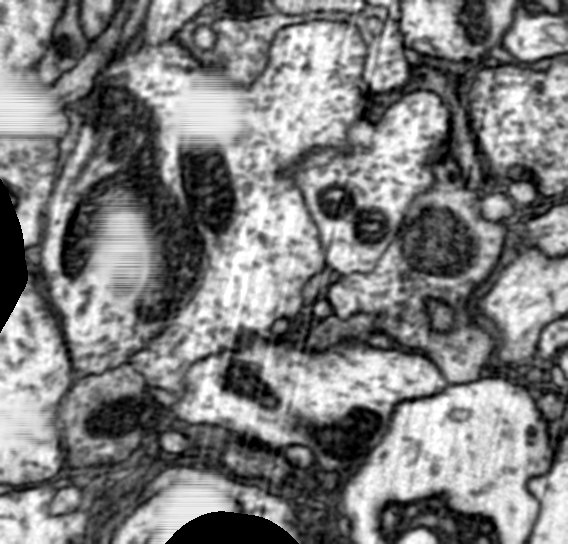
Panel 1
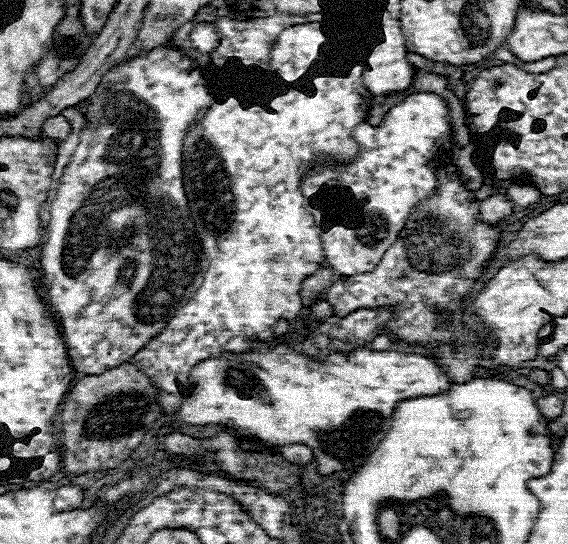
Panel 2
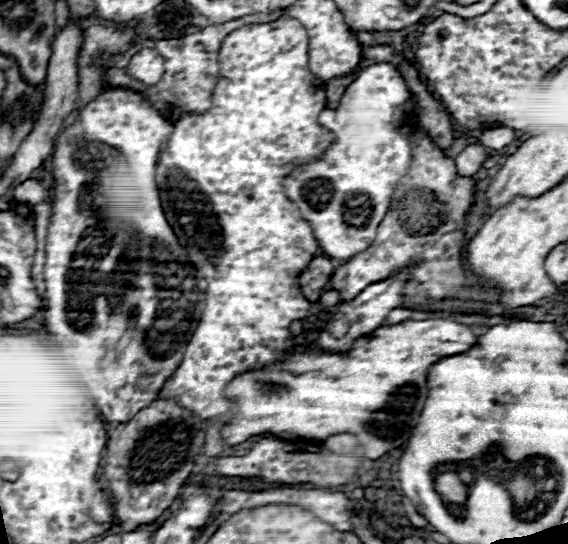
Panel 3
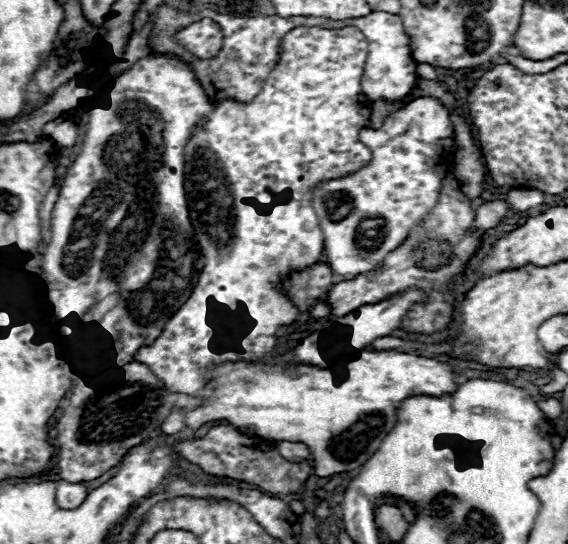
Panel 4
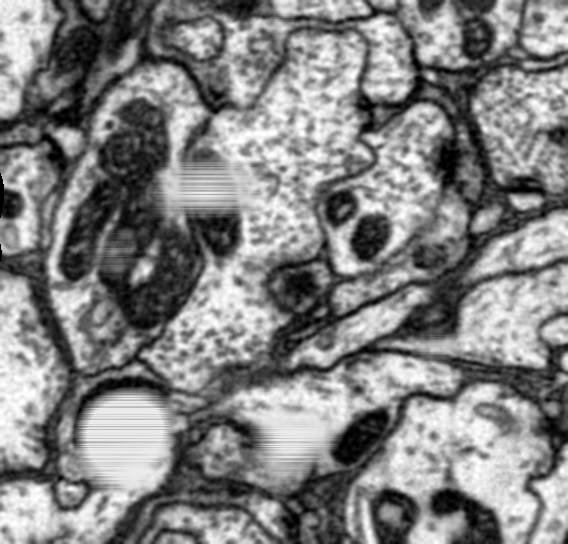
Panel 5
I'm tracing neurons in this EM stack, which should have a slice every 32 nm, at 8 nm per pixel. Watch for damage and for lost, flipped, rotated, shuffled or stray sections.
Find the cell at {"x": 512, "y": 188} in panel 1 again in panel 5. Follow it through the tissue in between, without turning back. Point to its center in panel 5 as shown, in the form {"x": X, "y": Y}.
{"x": 521, "y": 202}

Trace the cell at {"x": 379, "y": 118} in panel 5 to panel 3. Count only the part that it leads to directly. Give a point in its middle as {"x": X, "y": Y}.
{"x": 335, "y": 89}

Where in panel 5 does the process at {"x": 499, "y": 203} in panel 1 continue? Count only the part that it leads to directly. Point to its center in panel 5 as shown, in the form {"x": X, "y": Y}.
{"x": 485, "y": 219}

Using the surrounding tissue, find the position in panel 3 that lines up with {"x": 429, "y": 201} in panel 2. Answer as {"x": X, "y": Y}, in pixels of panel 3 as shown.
{"x": 406, "y": 166}

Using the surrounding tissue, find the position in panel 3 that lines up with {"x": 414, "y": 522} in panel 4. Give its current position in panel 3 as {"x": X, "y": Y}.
{"x": 474, "y": 480}

